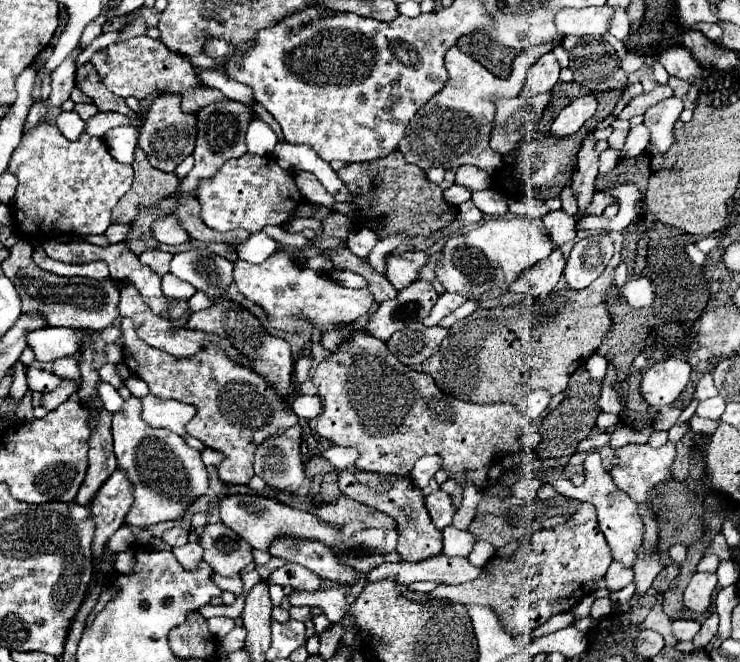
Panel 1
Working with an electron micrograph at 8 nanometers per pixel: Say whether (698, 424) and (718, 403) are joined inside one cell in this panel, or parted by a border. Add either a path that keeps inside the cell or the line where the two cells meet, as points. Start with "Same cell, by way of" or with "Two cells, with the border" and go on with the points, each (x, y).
Two cells, with the border (697, 413), (698, 415), (700, 415), (700, 417), (706, 417), (706, 419), (720, 419)

